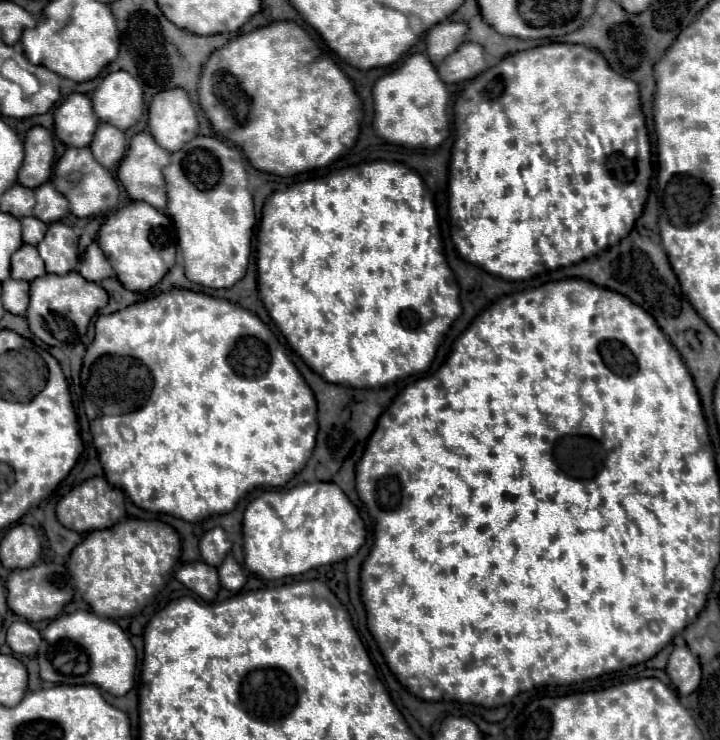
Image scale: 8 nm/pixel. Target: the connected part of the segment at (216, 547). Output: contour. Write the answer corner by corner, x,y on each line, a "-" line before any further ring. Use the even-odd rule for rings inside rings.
213,528
209,530
201,542
199,542
199,550
201,550
201,556
207,564
211,566
219,566
223,562
223,558
229,554
231,550
231,542
227,540
225,536
225,530
223,528

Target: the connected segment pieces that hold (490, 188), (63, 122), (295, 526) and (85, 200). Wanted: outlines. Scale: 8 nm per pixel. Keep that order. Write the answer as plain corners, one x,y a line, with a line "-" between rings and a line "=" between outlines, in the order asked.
545,44
545,46
525,50
525,52
515,52
507,58
503,58
497,66
485,70
481,76
467,82
465,90
461,92
461,96
455,102
455,132
457,132
457,140
453,144
455,152
451,152
453,158
451,158
451,166
449,166
451,238
453,238
455,248
461,254
461,258
483,268
485,272
501,279
505,278
503,280
509,282
530,280
534,278
533,276
539,277
545,273
545,270
559,269
561,272
561,269
569,268
571,264
587,262
591,256
601,254
627,240
644,210
649,193
649,179
656,173
655,165
650,159
651,147
648,142
645,118
643,118
643,112
639,106
637,84
633,80
613,72
611,66
607,64
607,60
597,50
591,50
591,48
579,46
579,44
=
73,92
55,110
55,134
67,146
89,146
99,120
85,94
=
317,482
293,490
269,490
255,498
243,516
243,540
247,570
275,580
357,554
365,544
365,524
337,484
=
67,148
65,154
57,160
53,184
55,184
55,190
59,190
59,194
63,194
69,200
71,214
75,214
79,218
109,210
117,204
117,198
119,198
119,186
117,186
115,178
111,176
111,172
107,168
103,168
93,158
89,148

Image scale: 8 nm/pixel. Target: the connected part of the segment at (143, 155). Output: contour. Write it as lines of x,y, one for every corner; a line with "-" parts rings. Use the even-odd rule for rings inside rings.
139,132
131,138
129,142
129,152
127,156
123,158
123,162
119,164
119,170
117,170
117,178
119,182
123,184
125,192
129,194
131,200
141,200
141,202
147,202
151,206
155,206
157,210
167,210
167,194
165,194
165,180
163,180
163,174
161,170
169,164
169,154
167,150
163,150
153,138
149,132

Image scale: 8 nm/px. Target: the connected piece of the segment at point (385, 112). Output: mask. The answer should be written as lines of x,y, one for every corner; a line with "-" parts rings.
413,54
397,70
379,78
377,84
373,86
373,110
375,110
373,130
377,136
387,138
387,142
391,142
391,144
399,144
399,146
407,144
411,148
437,148
449,136
447,98
449,98
447,88
441,82
441,78
437,76
429,58
425,54

